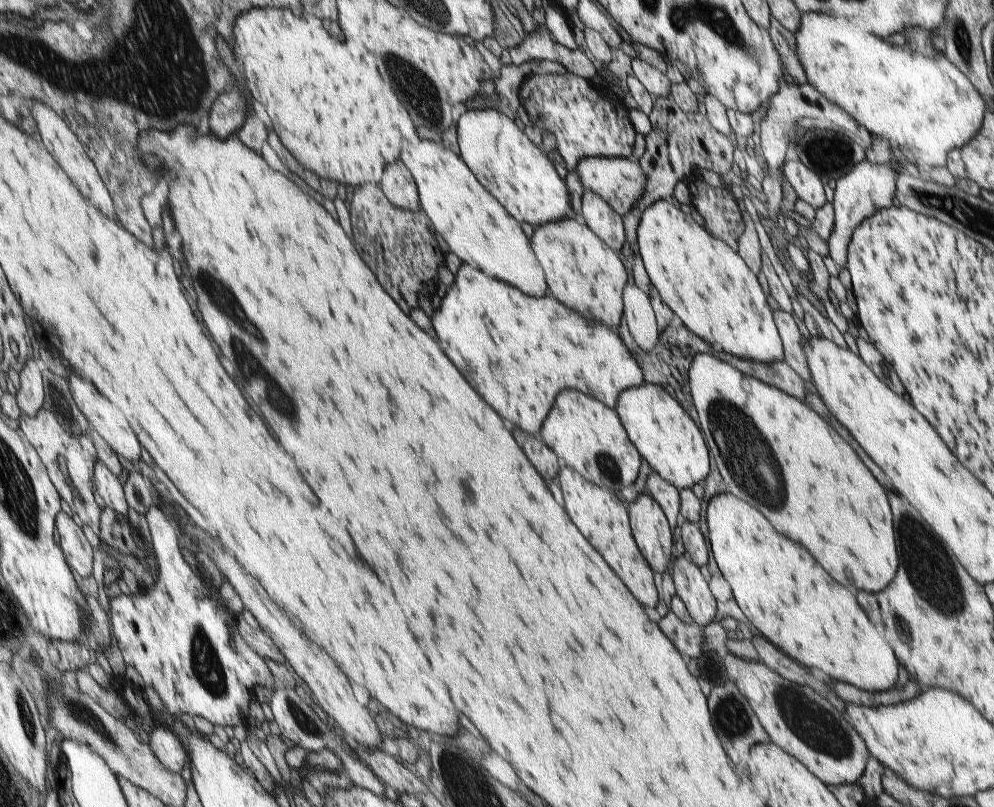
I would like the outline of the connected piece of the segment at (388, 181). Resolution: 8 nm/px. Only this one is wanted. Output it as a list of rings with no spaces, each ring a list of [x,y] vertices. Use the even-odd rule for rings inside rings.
[[[398,160],[386,166],[379,187],[395,207],[405,211],[420,212],[421,204],[416,181],[402,161]]]

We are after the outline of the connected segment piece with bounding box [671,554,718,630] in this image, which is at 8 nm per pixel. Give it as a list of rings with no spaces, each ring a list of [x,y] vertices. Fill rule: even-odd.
[[[683,554],[673,562],[676,595],[685,604],[693,622],[704,630],[717,616],[717,602],[703,577],[702,570]]]

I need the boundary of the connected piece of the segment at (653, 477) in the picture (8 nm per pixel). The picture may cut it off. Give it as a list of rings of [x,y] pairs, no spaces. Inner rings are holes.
[[[647,471],[643,481],[646,492],[664,509],[667,514],[668,522],[671,522],[673,528],[676,526],[676,518],[681,514],[680,497],[678,488],[654,471]]]

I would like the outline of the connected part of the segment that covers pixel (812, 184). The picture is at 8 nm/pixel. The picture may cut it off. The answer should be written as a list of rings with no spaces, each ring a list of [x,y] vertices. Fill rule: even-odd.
[[[789,156],[781,170],[798,198],[811,204],[815,209],[822,208],[827,203],[820,177],[806,168],[800,159]]]

